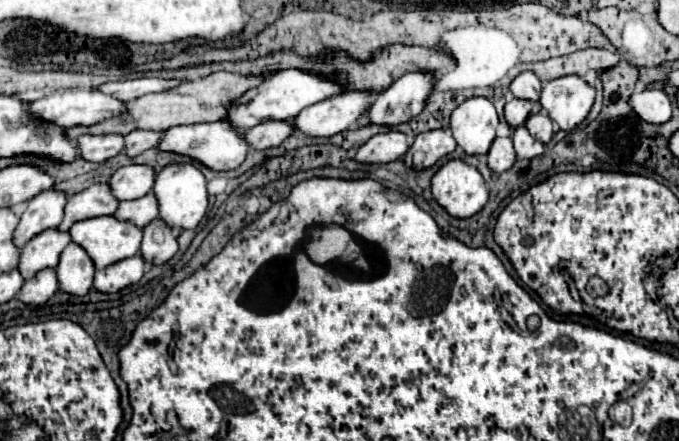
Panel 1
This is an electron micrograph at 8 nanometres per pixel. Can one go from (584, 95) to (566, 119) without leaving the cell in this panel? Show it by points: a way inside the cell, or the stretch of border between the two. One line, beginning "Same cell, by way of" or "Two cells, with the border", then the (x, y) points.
Same cell, by way of (573, 106)

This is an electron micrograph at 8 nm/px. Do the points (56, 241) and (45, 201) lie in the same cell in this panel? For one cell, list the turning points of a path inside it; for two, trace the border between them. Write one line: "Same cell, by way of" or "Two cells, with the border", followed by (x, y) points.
Two cells, with the border (21, 249), (34, 236), (41, 234), (44, 230), (57, 229)

